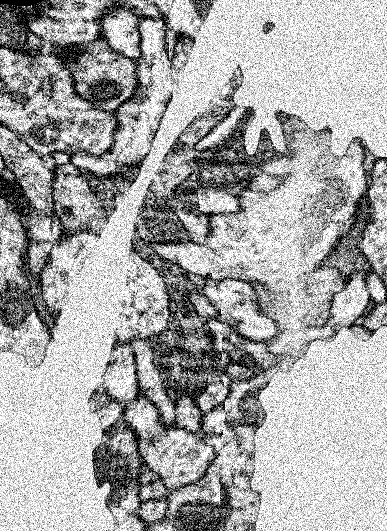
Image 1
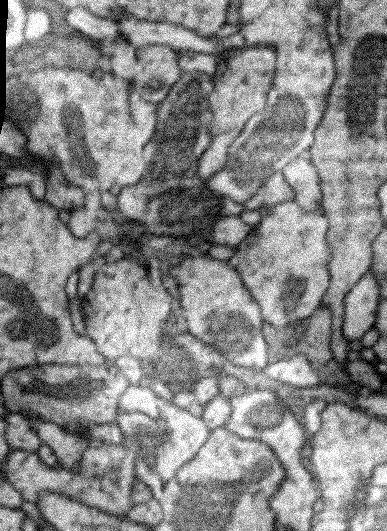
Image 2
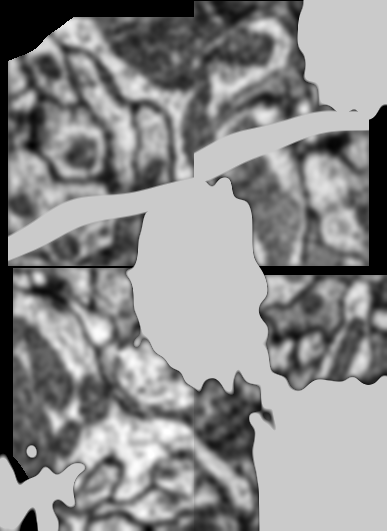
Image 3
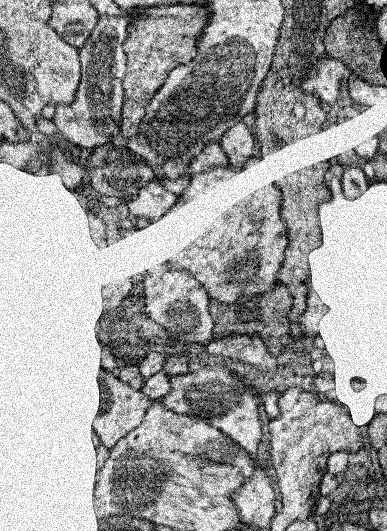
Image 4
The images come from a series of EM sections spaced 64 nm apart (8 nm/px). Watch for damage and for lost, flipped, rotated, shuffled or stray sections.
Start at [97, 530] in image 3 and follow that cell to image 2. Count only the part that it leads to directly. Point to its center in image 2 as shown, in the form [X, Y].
[19, 436]

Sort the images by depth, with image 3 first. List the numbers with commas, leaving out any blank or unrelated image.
3, 1, 4, 2

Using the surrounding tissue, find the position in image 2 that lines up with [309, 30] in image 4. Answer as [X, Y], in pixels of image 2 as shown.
[370, 82]

